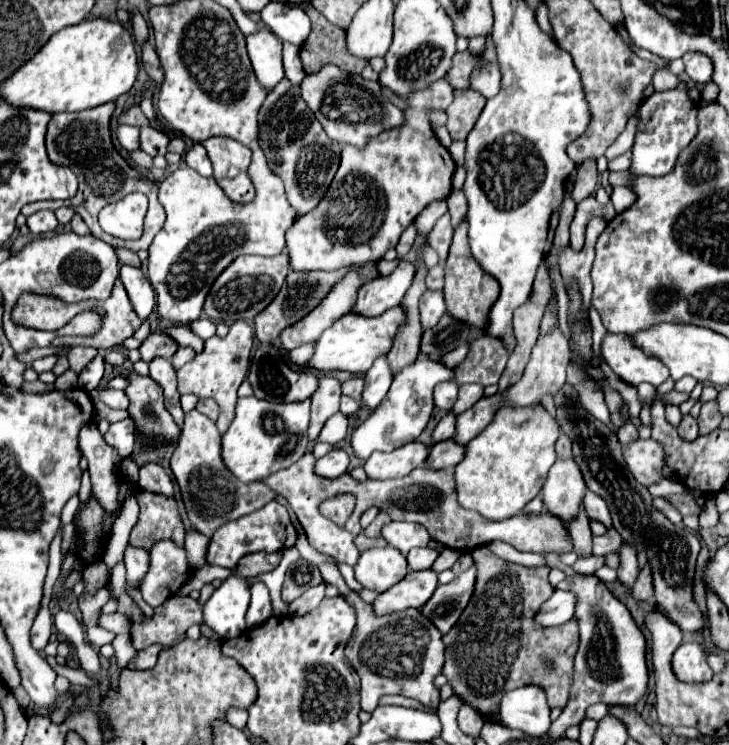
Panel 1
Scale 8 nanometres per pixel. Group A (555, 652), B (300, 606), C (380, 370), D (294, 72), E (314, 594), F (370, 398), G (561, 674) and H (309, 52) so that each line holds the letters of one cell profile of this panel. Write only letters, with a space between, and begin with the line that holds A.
A G
B E
C F
D
H

